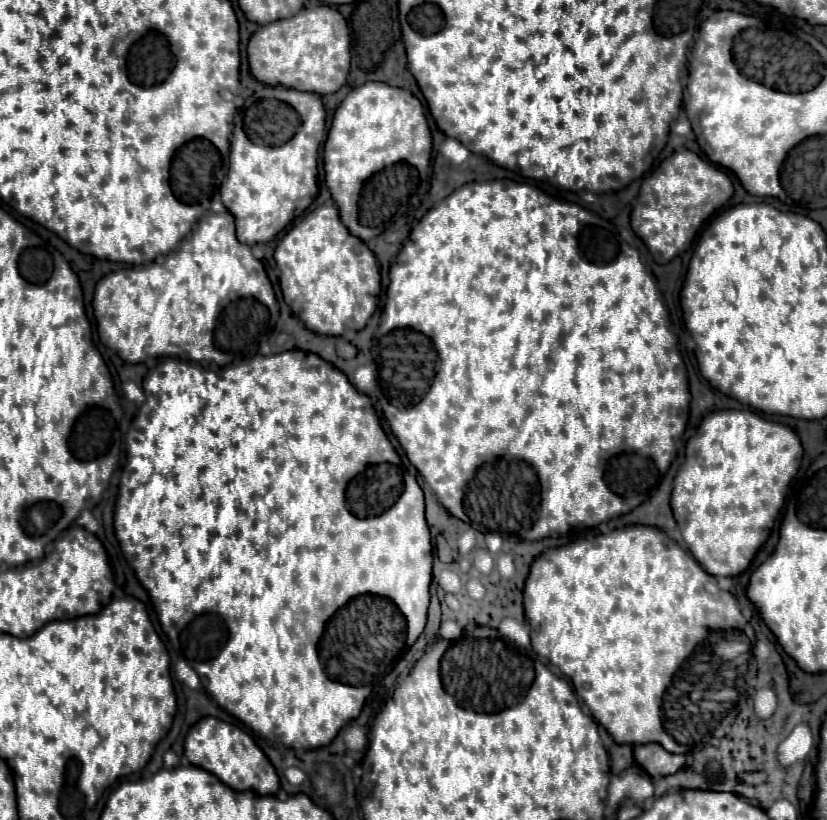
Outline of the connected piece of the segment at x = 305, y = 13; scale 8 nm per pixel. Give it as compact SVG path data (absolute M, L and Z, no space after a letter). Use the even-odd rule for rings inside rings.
M327 4L303 8L291 18L261 26L247 44L251 74L269 86L283 84L315 94L337 92L349 74L351 38L343 14Z

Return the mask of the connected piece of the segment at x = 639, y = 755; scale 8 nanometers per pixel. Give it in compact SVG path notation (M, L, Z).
M649 742L633 748L635 760L647 770L649 776L669 776L675 774L685 764L685 754L669 754L661 744Z

